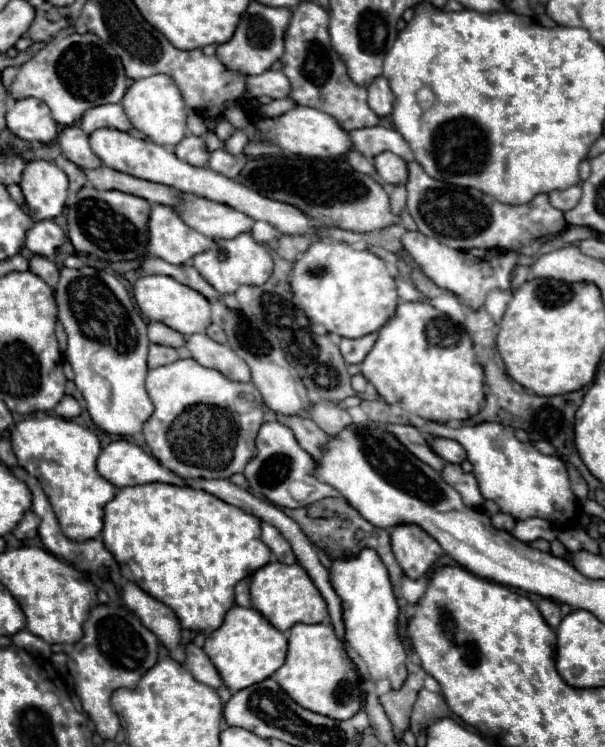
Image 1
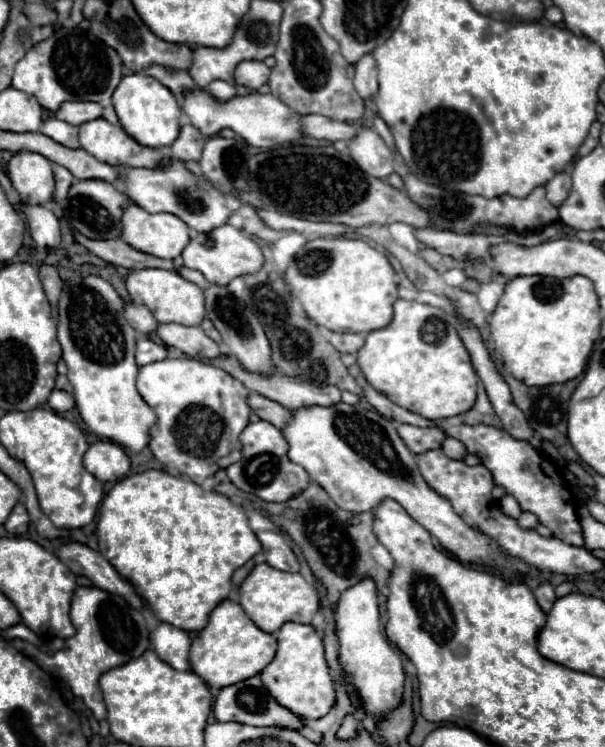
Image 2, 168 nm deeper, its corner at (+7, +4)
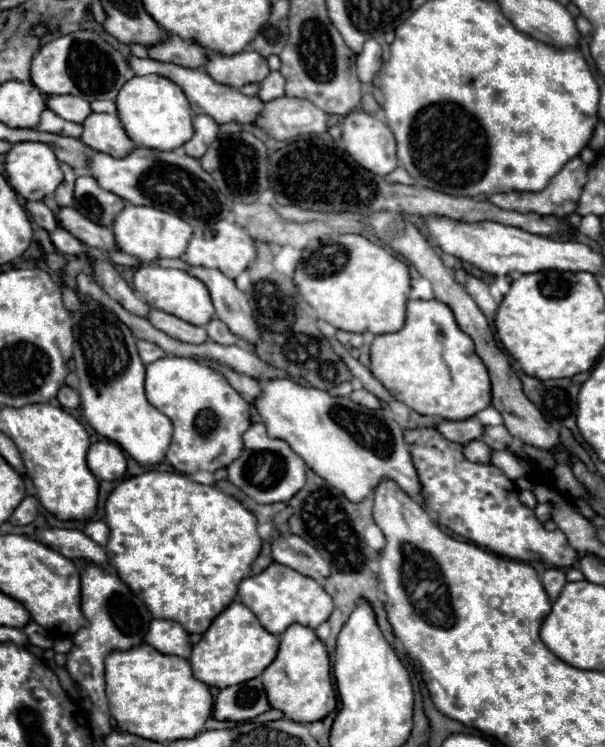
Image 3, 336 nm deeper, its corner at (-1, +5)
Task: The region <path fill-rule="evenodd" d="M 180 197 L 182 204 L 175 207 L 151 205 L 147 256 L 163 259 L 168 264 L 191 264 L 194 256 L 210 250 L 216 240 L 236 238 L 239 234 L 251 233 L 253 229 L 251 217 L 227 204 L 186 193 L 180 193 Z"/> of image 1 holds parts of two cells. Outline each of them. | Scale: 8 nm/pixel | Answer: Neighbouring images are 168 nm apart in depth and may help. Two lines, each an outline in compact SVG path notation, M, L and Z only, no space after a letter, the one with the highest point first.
M180 193L180 197L182 204L175 206L174 210L196 232L214 241L236 238L239 234L251 233L253 229L254 221L251 217L227 204L186 193Z
M151 205L147 256L163 259L168 264L191 264L194 256L210 250L214 244L212 238L191 228L174 207Z

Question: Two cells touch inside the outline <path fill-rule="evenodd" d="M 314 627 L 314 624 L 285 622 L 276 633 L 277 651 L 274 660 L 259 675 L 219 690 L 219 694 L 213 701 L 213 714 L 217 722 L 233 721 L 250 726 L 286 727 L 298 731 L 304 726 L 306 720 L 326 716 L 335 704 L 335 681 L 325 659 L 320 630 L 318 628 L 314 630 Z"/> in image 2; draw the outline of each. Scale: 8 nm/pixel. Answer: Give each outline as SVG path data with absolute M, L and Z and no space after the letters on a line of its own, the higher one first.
M285 622L278 629L274 660L260 672L260 680L272 698L304 721L322 718L335 704L335 681L325 659L320 630L314 624Z
M259 675L248 678L248 680L242 680L242 682L238 682L237 684L221 688L215 701L213 701L213 714L217 722L233 721L250 726L286 727L297 731L303 727L305 723L303 718L296 716L291 710L284 708L276 699L270 696L265 686L262 685Z

